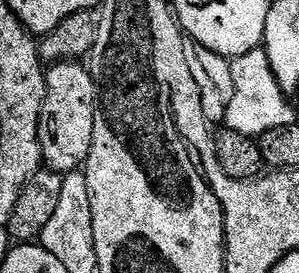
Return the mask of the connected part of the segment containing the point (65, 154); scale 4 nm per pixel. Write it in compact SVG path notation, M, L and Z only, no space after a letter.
M80 61L51 64L44 80L48 92L42 105L38 129L40 158L51 170L61 173L79 171L88 162L94 141L94 121L98 106L96 82L91 70Z

